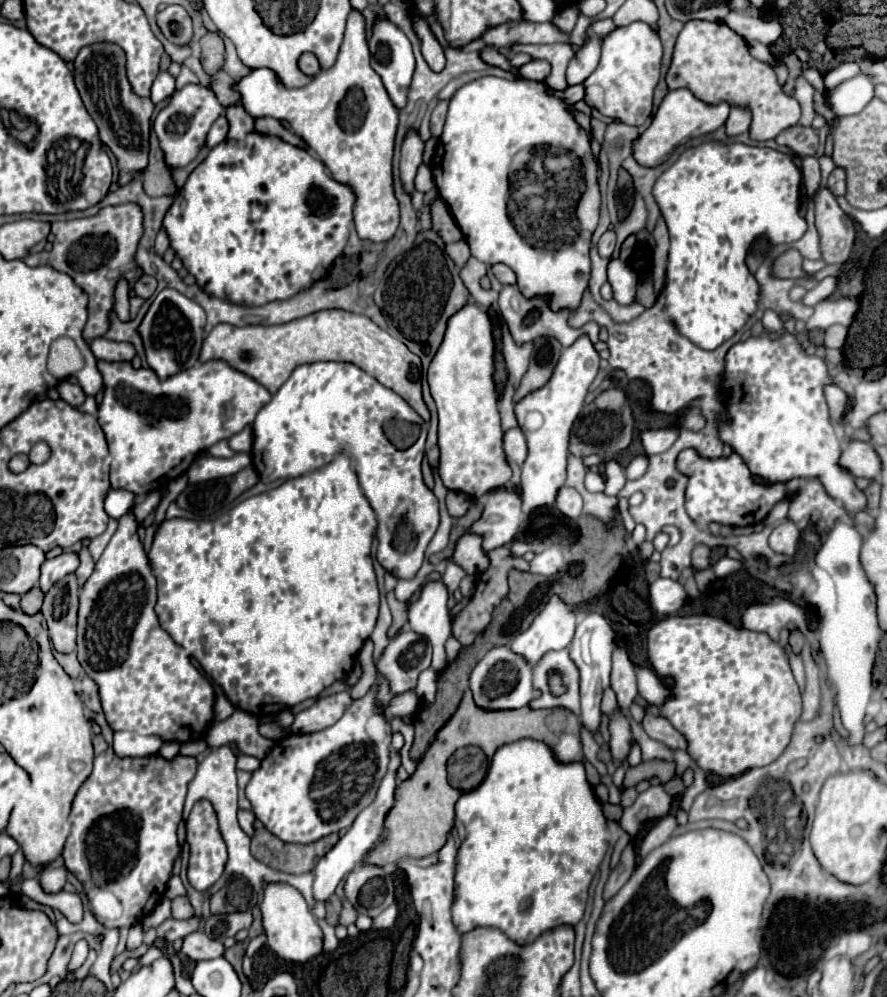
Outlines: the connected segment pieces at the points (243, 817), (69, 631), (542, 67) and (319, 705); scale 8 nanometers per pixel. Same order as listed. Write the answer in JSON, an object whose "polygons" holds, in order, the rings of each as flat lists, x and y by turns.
{"polygons":[[[240,810,240,812,238,812,238,822,240,822,240,828,242,828,248,836,254,836,254,832,256,832,256,828,254,828,256,816,254,816,250,810]],[[68,574,46,592,42,604,48,634,54,642,54,648,60,652,72,652,76,648,76,618,78,618,76,612,78,612,78,580,76,574]],[[532,60,532,62,518,68,518,76,538,80,538,82,544,80,548,76,548,72,550,72,550,64,544,62,544,60]],[[348,690,332,694,332,696,326,696,326,698,320,698,310,708,302,710,300,714,296,714,294,724,290,728,292,728,294,734,324,730,324,728,332,726,350,708,352,702,354,700,352,700]]]}

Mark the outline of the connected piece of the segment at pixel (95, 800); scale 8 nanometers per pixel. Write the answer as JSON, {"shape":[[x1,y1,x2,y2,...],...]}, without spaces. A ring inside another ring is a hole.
{"shape":[[108,746,102,754,94,760,94,770,88,776,88,780,80,786,74,802,72,802,72,814,70,814,70,836,64,846,64,862,66,868,82,882,84,892,88,900,94,896,98,888,104,888,114,894,114,898,120,902,120,914,116,918,102,918,98,920,110,928,110,926,124,926,124,920,144,918,148,916,158,900,166,892,166,882,172,874,174,858,180,854,180,846,176,840,176,828,182,820,182,806,188,782,192,776,196,776,198,760,192,756,174,756,172,760,160,758,160,754,150,754,146,758,120,758,116,756,114,748],[118,812,118,818,112,818,112,830,100,830,94,826,100,820,110,820,106,816,112,816]]}

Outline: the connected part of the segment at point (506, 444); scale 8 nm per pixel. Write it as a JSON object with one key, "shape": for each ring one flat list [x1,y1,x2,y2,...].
{"shape":[[510,428,508,432,504,432,502,448,510,462,516,462,518,466,522,466,522,462,526,460,528,448,526,448,526,440,524,440,524,434,520,428]]}

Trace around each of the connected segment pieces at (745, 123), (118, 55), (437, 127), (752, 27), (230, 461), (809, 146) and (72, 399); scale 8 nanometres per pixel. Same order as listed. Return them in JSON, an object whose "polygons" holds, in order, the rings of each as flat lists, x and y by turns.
{"polygons":[[[732,108,724,126,726,126,728,136,744,134,750,128,750,116,748,116,748,112,744,112,744,108]],[[96,42,92,46,80,48,78,56,74,58,74,84,76,84,76,88,82,96,82,102,88,110,88,114,92,116,92,120,96,122,96,126,100,130,100,140,118,158,118,164,120,164,118,184,124,184,124,180,132,180,132,176,138,174,140,168,144,168,144,164,148,162,150,116,154,112,154,104,152,104,150,98,142,98,132,90,132,86,128,82,128,76,126,76,126,52,118,44,110,44,110,42]],[[440,100,432,112,432,120,430,120,430,128,432,128,432,136,438,138,442,134,442,126,444,126,444,118,446,118,446,110,448,110,448,102]],[[730,12,724,22,736,32,740,34,744,40,752,42,752,40,758,40,766,46,770,46,772,42,778,40,778,36,782,34,782,26,776,22,776,20,760,20,760,18,752,18,744,12]],[[234,454,232,458,202,458,196,460,190,468,190,484,200,484,200,482,208,482,208,480,216,480,216,478,226,478,232,476,236,472,240,472,242,468,250,466,252,458,250,454]],[[792,126,776,136,776,142,780,146,790,148,798,156,814,156,818,148,818,132,814,128,804,126]],[[62,380,58,386,56,386,58,394,62,400,66,400,70,406,80,406,86,398,86,394,82,392,82,388,78,384,70,384,68,380]]]}

